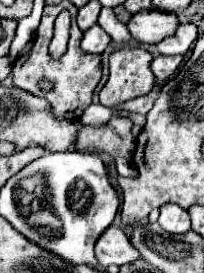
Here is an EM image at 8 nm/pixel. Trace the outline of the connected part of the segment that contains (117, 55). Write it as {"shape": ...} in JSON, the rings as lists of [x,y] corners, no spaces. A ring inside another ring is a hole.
{"shape":[[[119,49],[109,59],[109,79],[99,91],[101,105],[113,109],[125,101],[147,95],[155,77],[149,69],[153,55],[145,49]]]}

